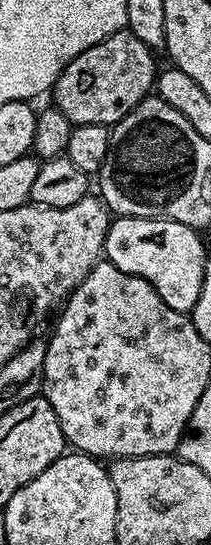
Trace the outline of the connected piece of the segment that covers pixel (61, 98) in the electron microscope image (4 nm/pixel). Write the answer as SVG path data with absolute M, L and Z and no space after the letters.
M123 30L84 50L58 75L52 89L53 107L75 124L113 126L151 95L156 84L155 53L136 34Z

